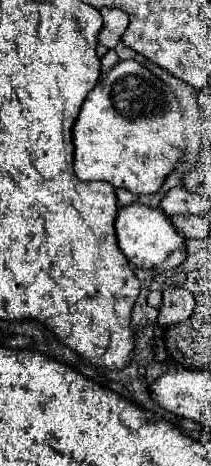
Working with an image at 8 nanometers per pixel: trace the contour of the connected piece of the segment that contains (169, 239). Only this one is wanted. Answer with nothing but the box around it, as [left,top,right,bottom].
[115,202,187,272]

